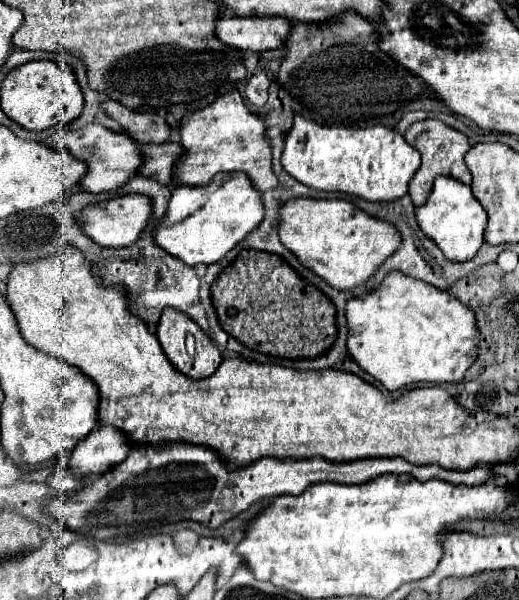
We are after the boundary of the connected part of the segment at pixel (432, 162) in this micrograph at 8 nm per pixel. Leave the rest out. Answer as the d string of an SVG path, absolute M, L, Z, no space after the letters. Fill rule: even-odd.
M425 119L425 121L417 121L413 125L409 125L409 129L405 131L405 141L409 141L409 145L413 145L419 153L421 153L421 167L419 171L409 179L409 197L413 201L415 207L423 205L431 193L431 185L433 179L437 175L449 175L461 183L471 183L471 173L465 165L465 153L469 151L469 139L467 135L463 135L461 131L435 121L435 119Z

